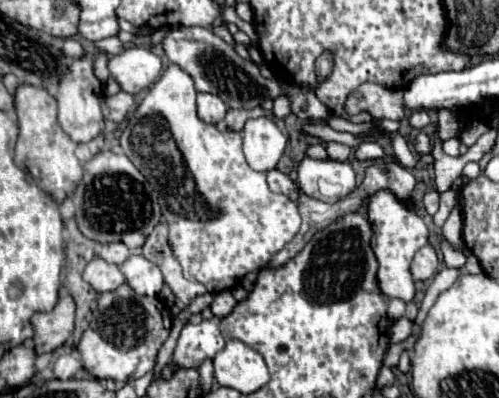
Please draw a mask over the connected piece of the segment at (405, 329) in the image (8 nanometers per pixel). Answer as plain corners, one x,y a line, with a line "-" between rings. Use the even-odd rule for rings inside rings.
400,319
396,323
392,323
392,343
398,343
398,341
406,341
406,337
410,337
412,333
412,321
410,319

